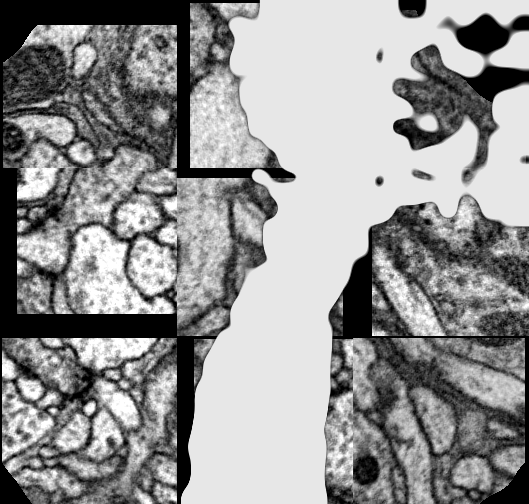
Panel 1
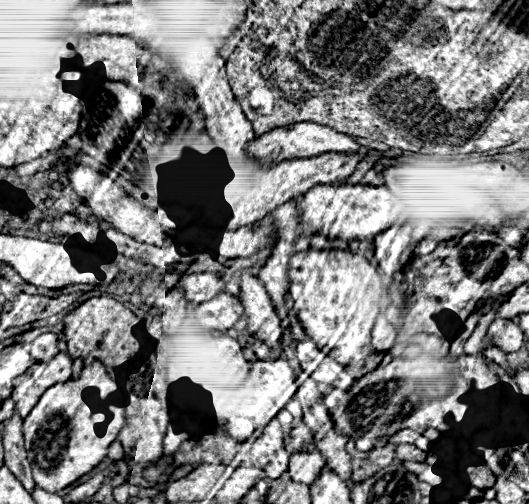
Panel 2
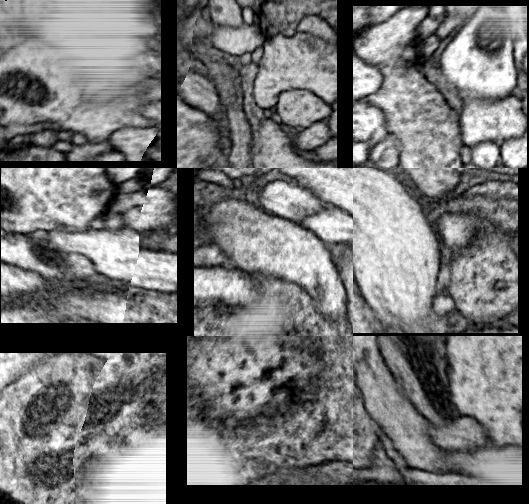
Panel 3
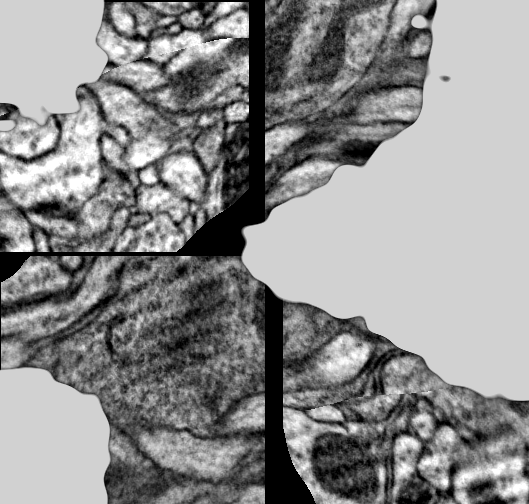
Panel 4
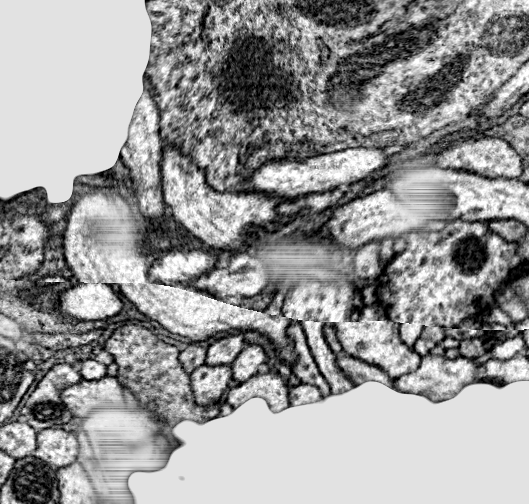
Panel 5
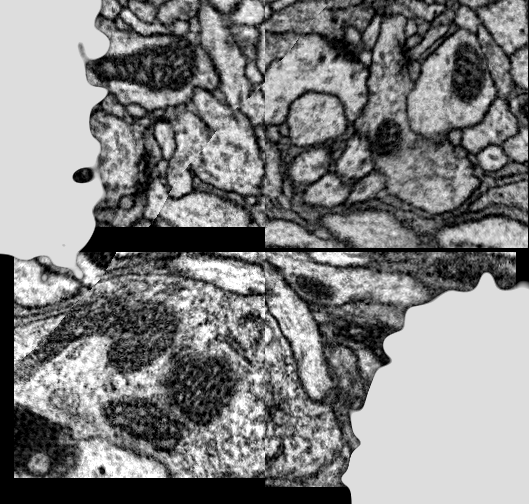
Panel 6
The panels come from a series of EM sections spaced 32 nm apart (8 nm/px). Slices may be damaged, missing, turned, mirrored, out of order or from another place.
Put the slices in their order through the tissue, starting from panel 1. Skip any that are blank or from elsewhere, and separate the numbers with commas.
1, 3, 5, 4, 6, 2

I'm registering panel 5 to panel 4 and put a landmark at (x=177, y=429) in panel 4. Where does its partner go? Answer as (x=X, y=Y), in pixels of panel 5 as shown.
(x=198, y=163)

